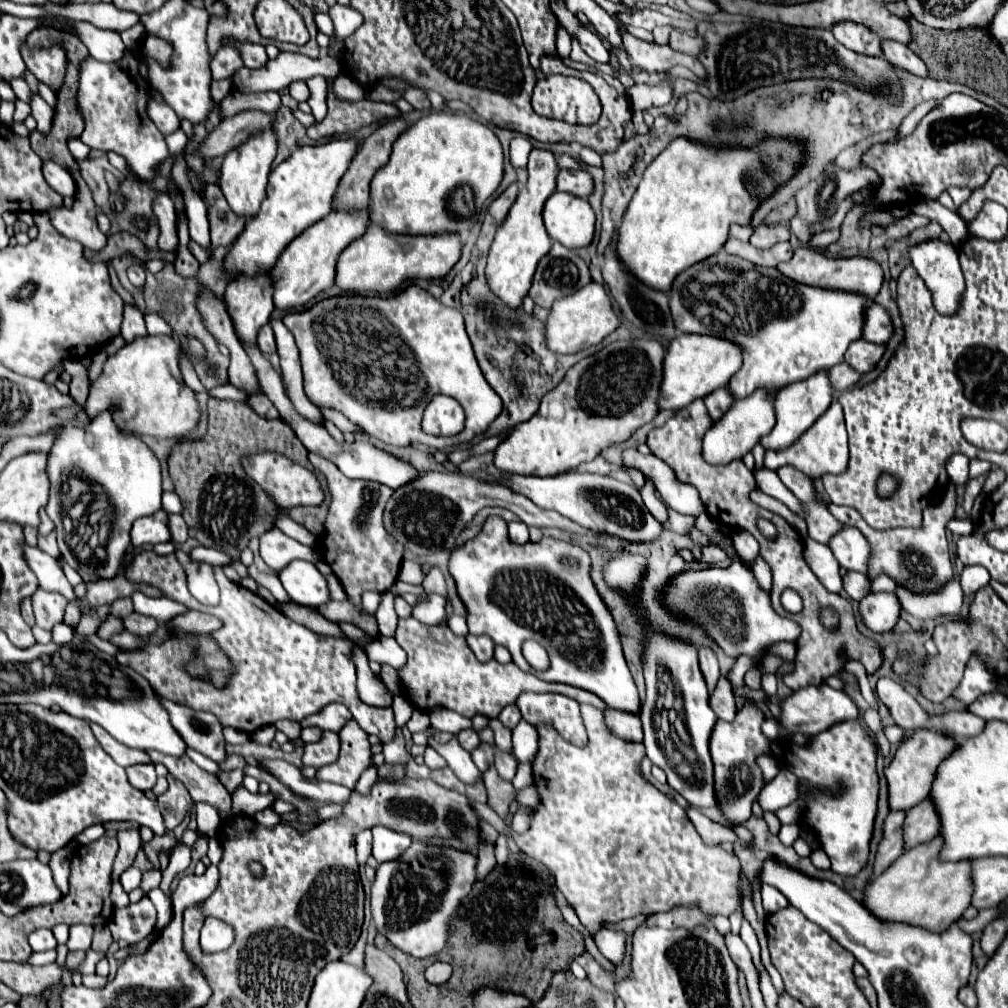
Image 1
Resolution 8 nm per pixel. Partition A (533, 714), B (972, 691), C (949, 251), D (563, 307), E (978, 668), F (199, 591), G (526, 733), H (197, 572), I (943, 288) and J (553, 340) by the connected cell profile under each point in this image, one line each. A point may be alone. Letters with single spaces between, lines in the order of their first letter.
A
B E
C I
D J
F H
G

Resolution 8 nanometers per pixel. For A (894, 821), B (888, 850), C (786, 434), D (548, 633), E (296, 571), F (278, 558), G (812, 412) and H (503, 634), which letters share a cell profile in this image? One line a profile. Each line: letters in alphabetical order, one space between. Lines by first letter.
A B
C G
D H
E
F

